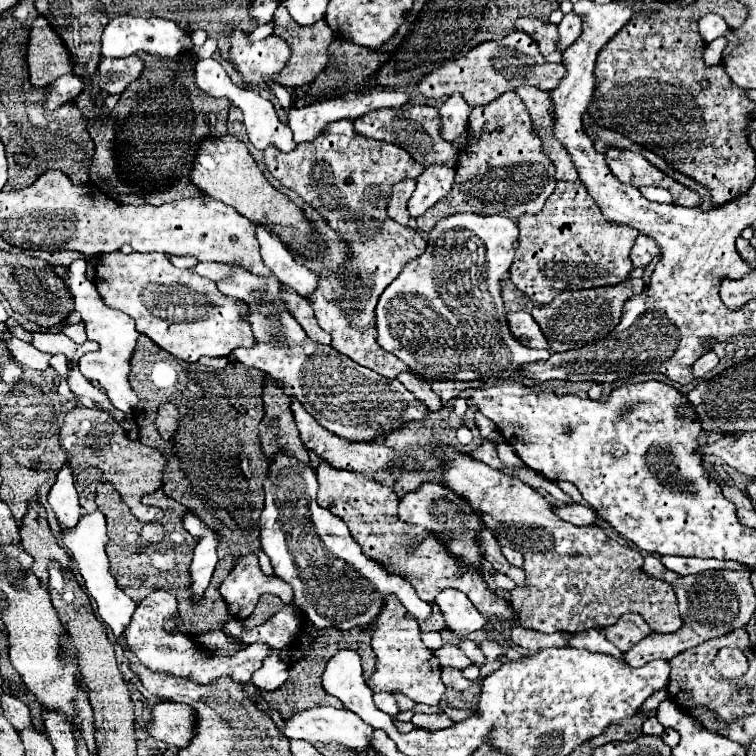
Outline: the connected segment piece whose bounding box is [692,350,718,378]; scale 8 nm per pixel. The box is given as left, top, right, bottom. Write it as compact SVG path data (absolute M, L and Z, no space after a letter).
M712 350L706 352L700 360L696 360L696 364L694 364L694 368L692 368L694 378L702 378L706 372L710 372L712 368L716 368L716 364L718 364L718 356L716 356Z

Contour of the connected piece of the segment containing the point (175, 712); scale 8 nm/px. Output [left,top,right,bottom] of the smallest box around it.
[146,702,194,748]

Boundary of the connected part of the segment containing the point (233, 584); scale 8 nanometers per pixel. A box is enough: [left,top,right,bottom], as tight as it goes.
[220,554,292,618]

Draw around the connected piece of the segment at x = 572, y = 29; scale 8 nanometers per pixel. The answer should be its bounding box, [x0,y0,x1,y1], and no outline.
[558,12,582,50]

